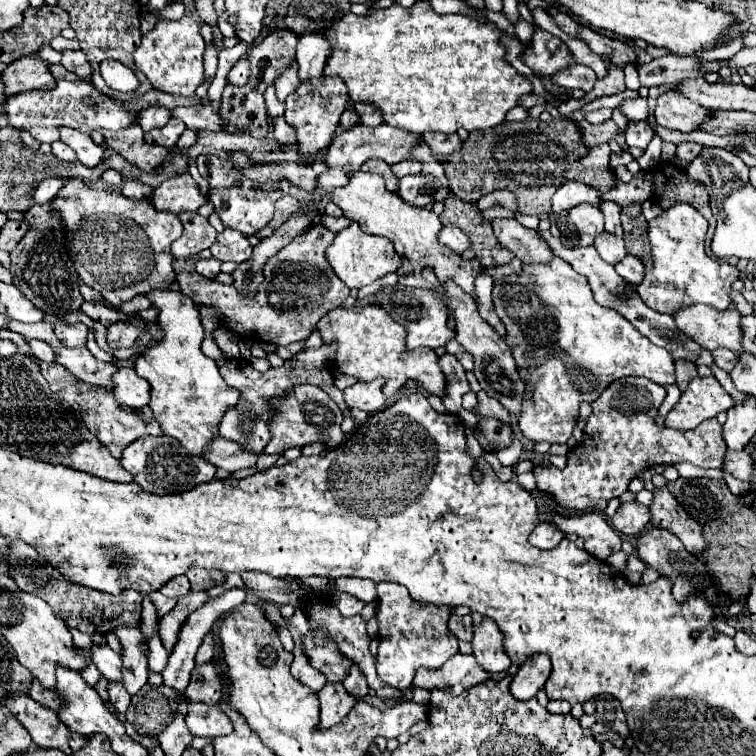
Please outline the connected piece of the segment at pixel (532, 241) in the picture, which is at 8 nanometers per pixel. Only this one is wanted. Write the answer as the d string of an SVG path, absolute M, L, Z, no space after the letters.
M494 219L492 227L498 241L524 263L550 263L554 259L554 253L542 235L526 229L516 219Z

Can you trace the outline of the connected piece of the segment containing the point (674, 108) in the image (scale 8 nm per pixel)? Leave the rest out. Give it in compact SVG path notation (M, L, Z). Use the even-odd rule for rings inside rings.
M668 91L658 97L658 105L654 109L654 117L658 125L682 133L690 133L700 129L710 119L710 109L692 103L682 93Z

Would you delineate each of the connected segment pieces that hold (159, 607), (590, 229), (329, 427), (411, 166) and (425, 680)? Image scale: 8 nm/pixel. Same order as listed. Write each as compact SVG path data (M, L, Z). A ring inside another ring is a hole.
M160 591L152 593L152 595L150 595L150 601L154 603L158 617L164 617L164 615L166 615L168 611L172 611L172 607L176 605L176 601L174 601L174 599L168 599L168 597L164 597Z
M580 203L568 211L552 213L550 233L558 237L566 247L592 245L604 229L604 215L600 207Z
M294 385L290 395L282 399L274 399L272 405L276 407L276 415L270 419L270 441L264 447L264 453L284 453L290 447L304 447L314 441L324 441L328 449L334 449L342 443L344 433L340 429L342 411L332 403L332 399L316 385Z
M406 159L406 161L400 161L396 165L392 165L392 171L398 179L406 177L406 175L418 175L422 171L422 163L420 161L412 161L412 159Z
M454 655L444 663L444 667L432 671L432 669L420 669L414 675L412 687L422 689L446 689L452 695L460 695L462 691L482 683L488 679L488 673L476 665L474 655Z

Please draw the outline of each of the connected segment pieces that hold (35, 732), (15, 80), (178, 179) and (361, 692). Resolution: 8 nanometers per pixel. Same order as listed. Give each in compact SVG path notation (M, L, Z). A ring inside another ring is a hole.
M16 695L16 699L8 699L6 707L16 715L16 719L28 729L34 743L42 749L60 749L66 755L72 755L88 743L88 739L70 731L60 721L56 711L40 705L30 695Z
M36 55L20 57L10 65L6 65L6 69L2 71L2 79L8 95L16 95L20 91L30 91L30 89L56 87L56 79L50 73L50 65Z
M184 173L166 179L160 187L156 187L152 195L152 203L158 211L182 213L182 211L198 211L202 205L208 203L208 199L206 195L200 193L190 173Z
M352 665L348 677L342 681L342 685L346 687L348 693L352 693L354 697L362 699L364 695L368 695L368 685L366 685L366 679L364 679L364 673L360 671L360 667Z

